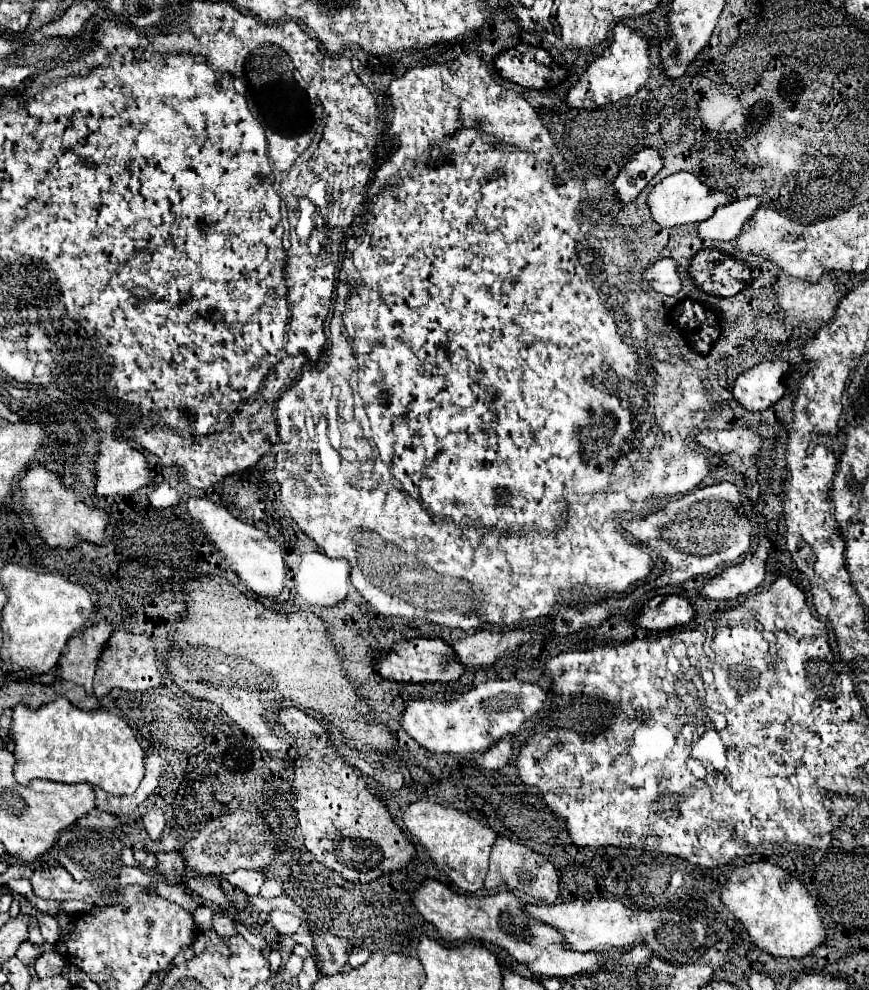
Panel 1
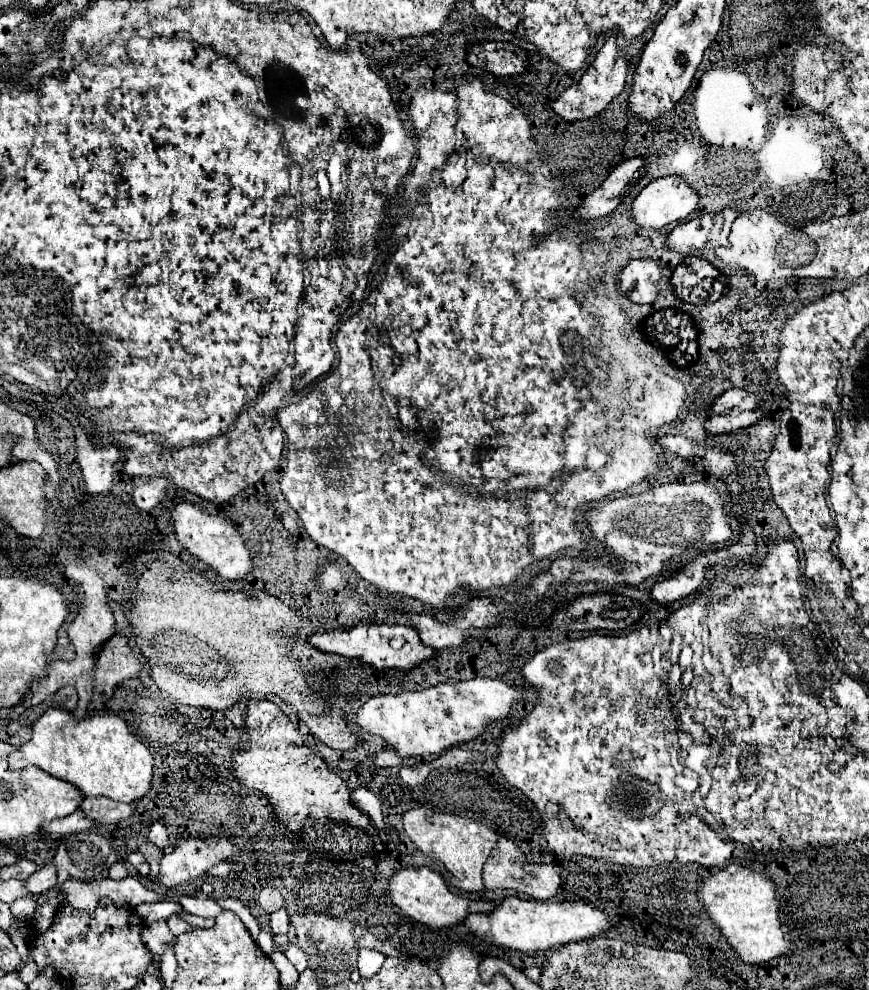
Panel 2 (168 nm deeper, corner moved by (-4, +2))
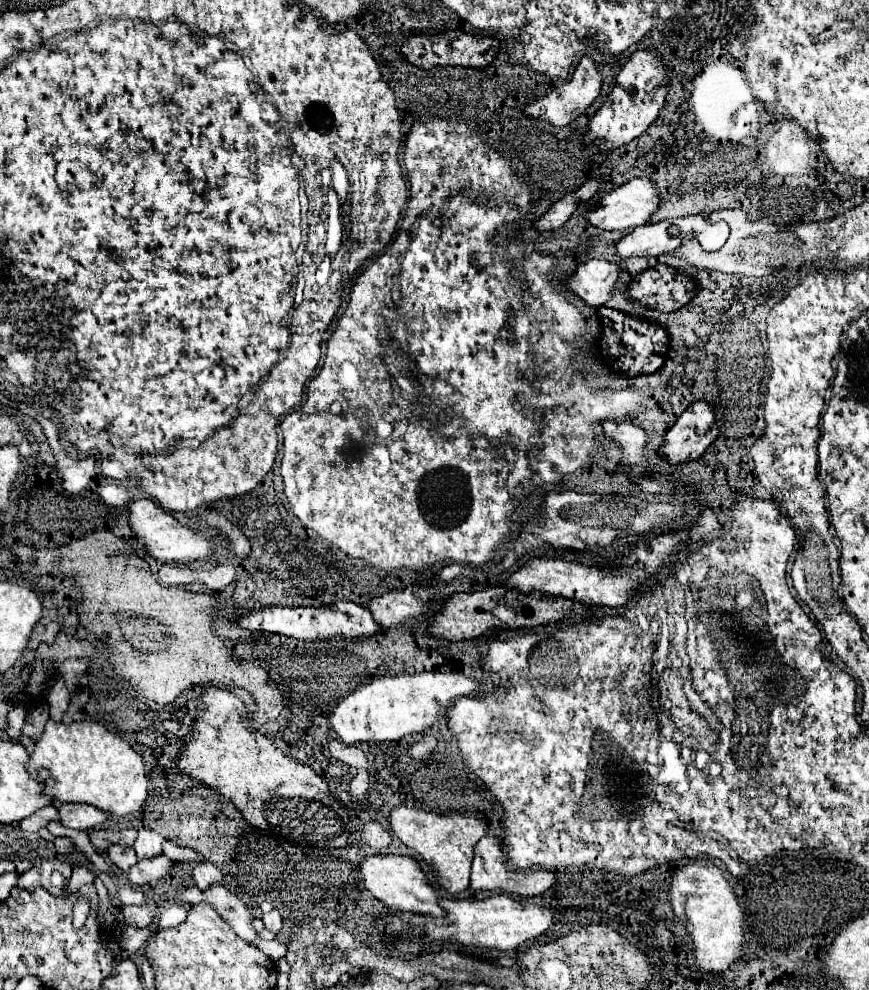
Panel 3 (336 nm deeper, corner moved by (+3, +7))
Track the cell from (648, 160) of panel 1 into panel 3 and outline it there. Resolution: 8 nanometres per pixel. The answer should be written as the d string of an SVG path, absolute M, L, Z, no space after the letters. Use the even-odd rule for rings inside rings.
M564 195L560 201L556 201L536 223L534 223L534 227L538 229L538 231L552 231L552 229L558 229L558 227L562 227L566 221L568 221L568 217L576 211L576 199L574 199L574 195Z

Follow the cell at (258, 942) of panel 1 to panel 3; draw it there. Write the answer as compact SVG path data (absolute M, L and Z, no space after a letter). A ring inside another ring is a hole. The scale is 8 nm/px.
M80 895L73 908L72 921L75 928L79 929L82 927L82 925L84 925L88 911L90 911L90 903L88 903L88 897L86 897L86 895Z

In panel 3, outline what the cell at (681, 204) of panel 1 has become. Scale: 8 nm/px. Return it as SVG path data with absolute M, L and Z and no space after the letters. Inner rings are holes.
M636 177L636 179L612 189L612 191L604 193L598 207L592 209L590 213L586 213L586 221L588 221L588 225L604 229L604 231L634 229L634 227L640 227L640 225L648 223L648 219L656 211L658 203L660 203L660 197L658 197L658 189L654 187L654 183L650 183L650 179Z

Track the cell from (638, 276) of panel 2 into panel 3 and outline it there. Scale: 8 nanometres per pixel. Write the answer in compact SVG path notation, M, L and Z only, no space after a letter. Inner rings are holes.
M592 259L576 267L576 271L566 277L566 289L584 299L588 305L600 307L604 305L622 275L622 269L616 263Z

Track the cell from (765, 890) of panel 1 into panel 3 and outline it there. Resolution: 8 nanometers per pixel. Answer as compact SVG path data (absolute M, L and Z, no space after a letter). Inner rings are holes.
M698 859L690 861L686 867L682 867L670 881L670 903L676 917L682 917L686 923L686 931L690 935L692 953L696 959L696 967L702 971L726 971L732 961L736 961L742 955L742 943L744 943L744 915L742 907L736 899L732 883L726 881L722 871L710 861L710 859Z

